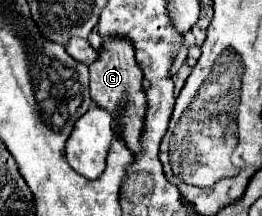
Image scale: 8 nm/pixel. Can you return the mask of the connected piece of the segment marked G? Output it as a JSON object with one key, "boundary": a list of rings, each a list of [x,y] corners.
{"boundary":[[[106,39],[98,61],[90,65],[90,95],[94,103],[112,115],[112,129],[122,137],[132,153],[138,153],[138,139],[142,133],[142,115],[146,109],[146,91],[142,87],[142,71],[134,63],[134,49],[126,39]]]}

